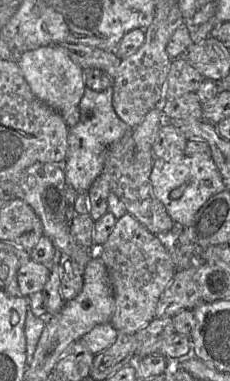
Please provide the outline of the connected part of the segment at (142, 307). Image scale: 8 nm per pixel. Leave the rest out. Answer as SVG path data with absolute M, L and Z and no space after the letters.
M128 212L117 219L101 246L101 258L115 298L111 324L118 332L136 333L155 318L158 301L176 272L173 261L159 238Z

